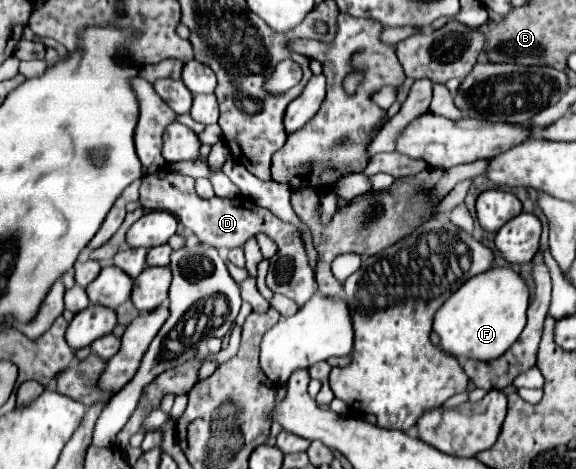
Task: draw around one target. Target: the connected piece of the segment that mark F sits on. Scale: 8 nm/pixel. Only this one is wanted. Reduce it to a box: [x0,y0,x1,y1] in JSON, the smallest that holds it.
[433,268,529,360]

